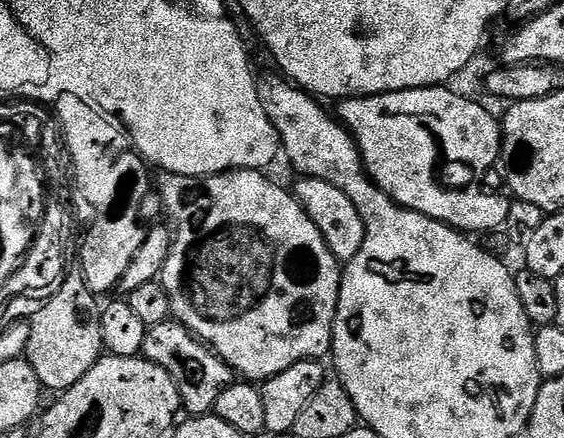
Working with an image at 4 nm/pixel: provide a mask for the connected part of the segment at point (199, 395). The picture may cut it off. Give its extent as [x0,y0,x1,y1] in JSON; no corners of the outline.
[142,318,236,416]

